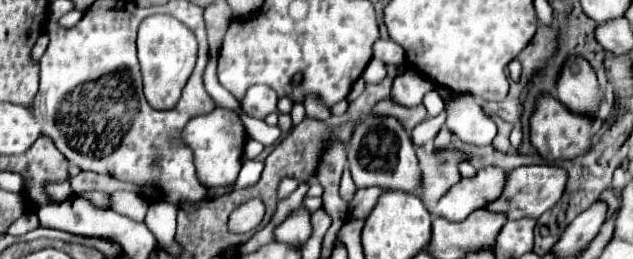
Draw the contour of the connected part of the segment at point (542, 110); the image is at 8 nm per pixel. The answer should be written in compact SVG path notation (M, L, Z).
M541 96L535 108L535 114L531 116L531 144L537 148L537 152L545 160L571 160L581 154L585 154L591 148L591 140L595 134L603 134L607 130L607 122L603 120L591 120L579 114L569 112L563 108L561 102L557 102L551 96Z

